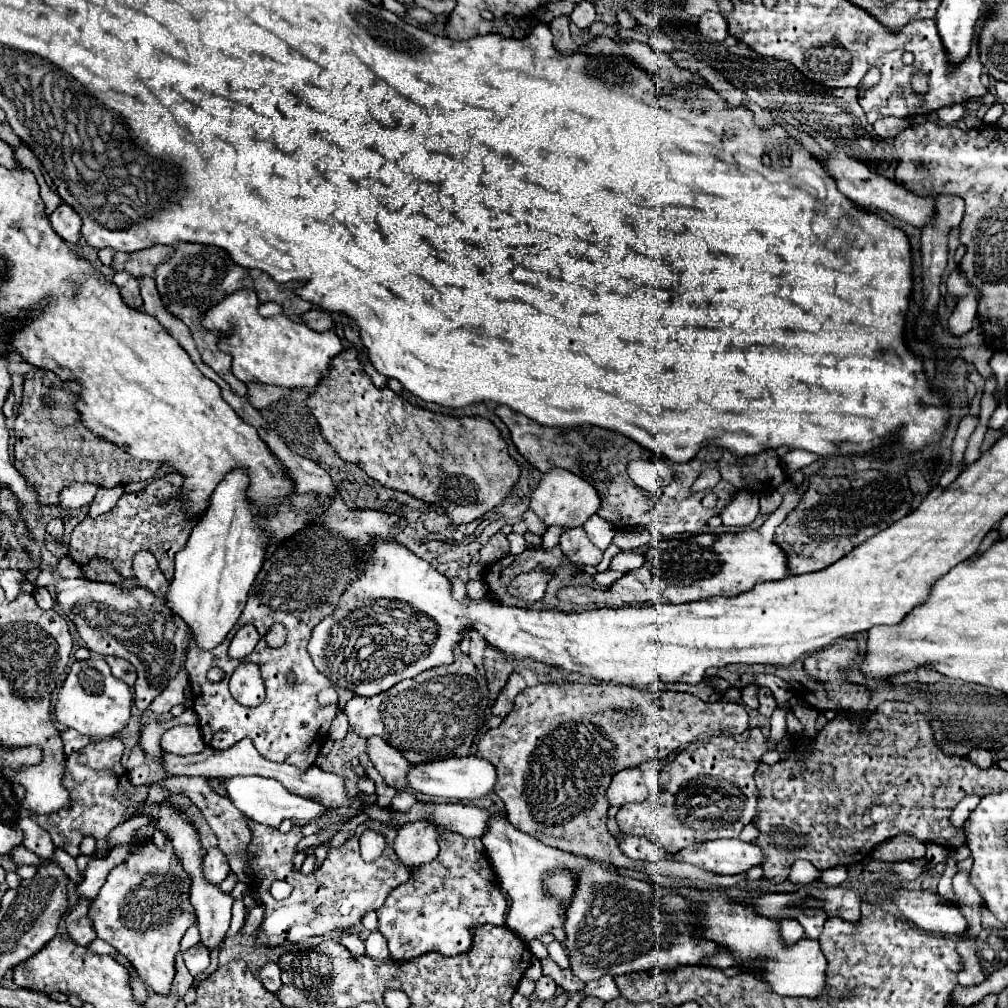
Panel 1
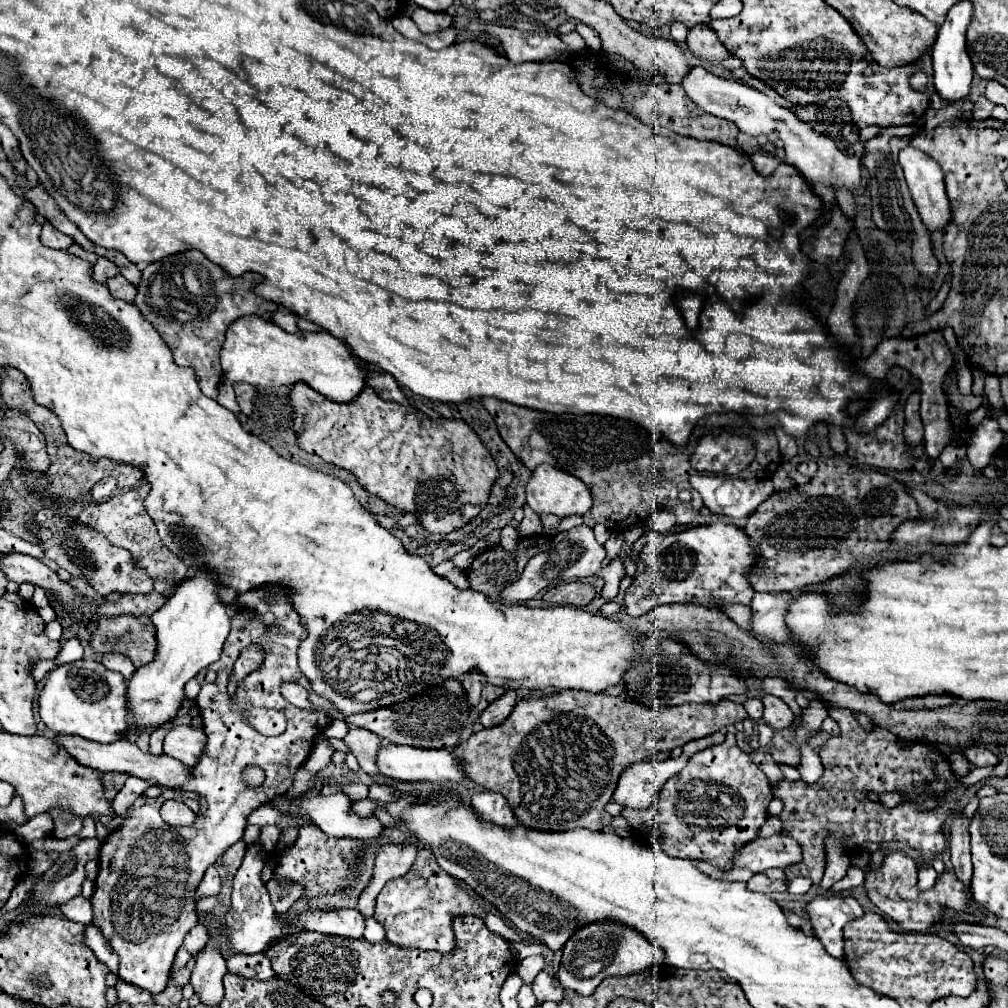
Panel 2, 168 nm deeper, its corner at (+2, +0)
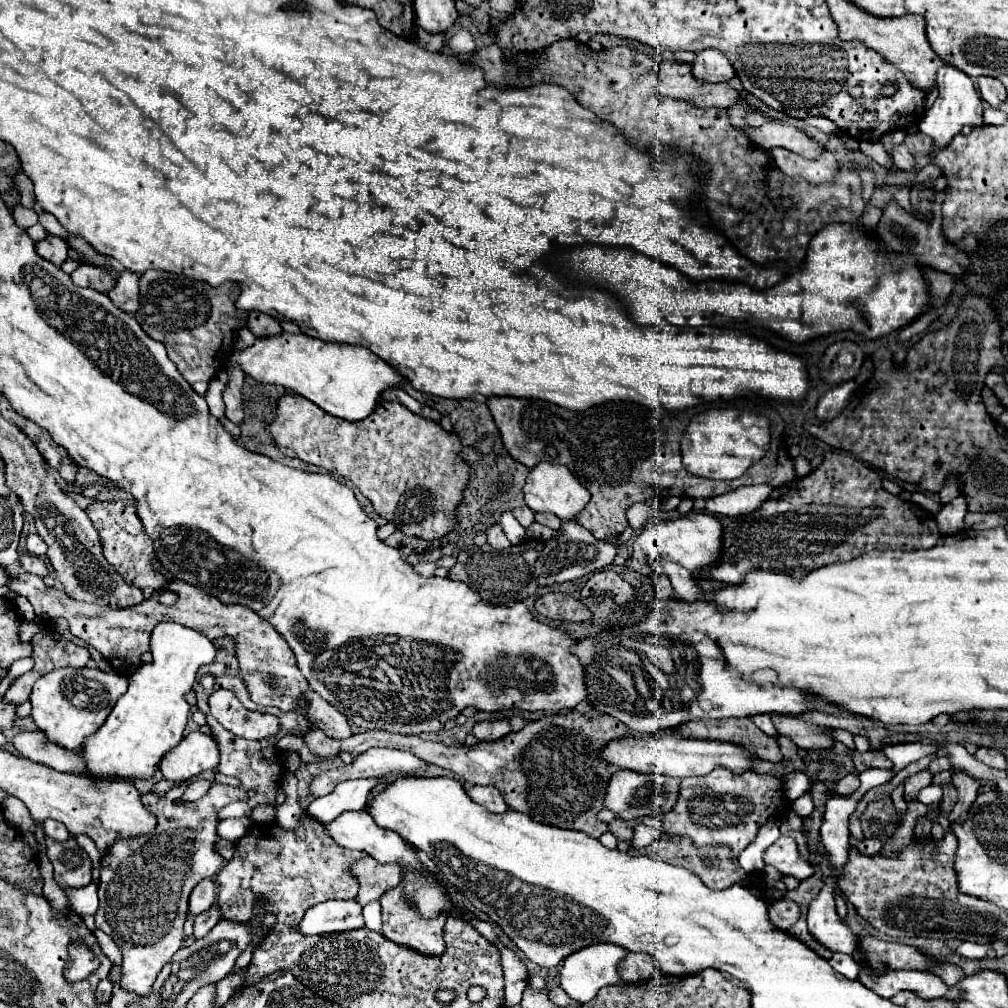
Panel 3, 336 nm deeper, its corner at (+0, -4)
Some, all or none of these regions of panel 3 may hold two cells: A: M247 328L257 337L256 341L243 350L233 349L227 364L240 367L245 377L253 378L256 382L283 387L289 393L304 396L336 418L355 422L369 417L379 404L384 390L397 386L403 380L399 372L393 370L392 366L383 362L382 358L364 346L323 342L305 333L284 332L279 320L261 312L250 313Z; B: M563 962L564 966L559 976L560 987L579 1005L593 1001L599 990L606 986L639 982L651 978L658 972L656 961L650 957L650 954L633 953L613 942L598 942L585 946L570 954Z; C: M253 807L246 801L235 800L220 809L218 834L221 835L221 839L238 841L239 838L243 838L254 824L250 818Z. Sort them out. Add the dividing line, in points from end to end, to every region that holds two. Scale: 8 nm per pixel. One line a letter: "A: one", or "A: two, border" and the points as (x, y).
A: two, border (284, 332), (270, 335), (257, 338)
B: two, border (630, 952), (617, 966), (617, 971), (623, 982)
C: two, border (249, 817), (236, 816), (221, 819)

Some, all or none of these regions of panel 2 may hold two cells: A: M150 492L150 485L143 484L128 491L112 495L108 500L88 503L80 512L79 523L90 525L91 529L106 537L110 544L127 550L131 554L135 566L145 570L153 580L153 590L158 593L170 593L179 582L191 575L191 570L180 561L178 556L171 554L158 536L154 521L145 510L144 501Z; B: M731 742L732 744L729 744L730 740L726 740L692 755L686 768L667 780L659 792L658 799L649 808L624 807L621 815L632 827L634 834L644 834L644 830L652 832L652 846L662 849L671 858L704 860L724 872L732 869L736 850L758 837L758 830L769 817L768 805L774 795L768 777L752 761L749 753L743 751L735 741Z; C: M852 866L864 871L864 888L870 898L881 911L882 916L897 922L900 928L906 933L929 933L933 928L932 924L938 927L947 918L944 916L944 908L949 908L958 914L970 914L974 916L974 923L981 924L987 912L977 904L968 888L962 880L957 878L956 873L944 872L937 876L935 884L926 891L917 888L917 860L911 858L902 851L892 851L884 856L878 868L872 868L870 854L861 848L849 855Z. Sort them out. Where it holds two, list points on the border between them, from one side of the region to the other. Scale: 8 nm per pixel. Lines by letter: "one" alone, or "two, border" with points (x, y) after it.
A: one
B: one
C: one

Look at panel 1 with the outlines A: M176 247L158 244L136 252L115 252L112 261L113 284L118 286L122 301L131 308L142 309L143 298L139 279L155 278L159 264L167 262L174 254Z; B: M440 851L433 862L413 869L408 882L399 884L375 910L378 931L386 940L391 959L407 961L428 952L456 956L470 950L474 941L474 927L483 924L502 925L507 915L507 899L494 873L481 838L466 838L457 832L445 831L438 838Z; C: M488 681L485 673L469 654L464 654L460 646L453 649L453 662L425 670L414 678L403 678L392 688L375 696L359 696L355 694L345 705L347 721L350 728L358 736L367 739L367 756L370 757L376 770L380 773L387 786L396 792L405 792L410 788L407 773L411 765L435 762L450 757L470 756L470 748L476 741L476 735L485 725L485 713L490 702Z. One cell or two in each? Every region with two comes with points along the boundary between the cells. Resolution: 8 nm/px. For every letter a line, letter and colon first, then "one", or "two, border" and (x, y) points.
A: two, border (112, 272), (124, 269), (138, 279)
B: one
C: two, border (367, 739), (372, 736), (381, 737), (395, 747), (410, 765)

